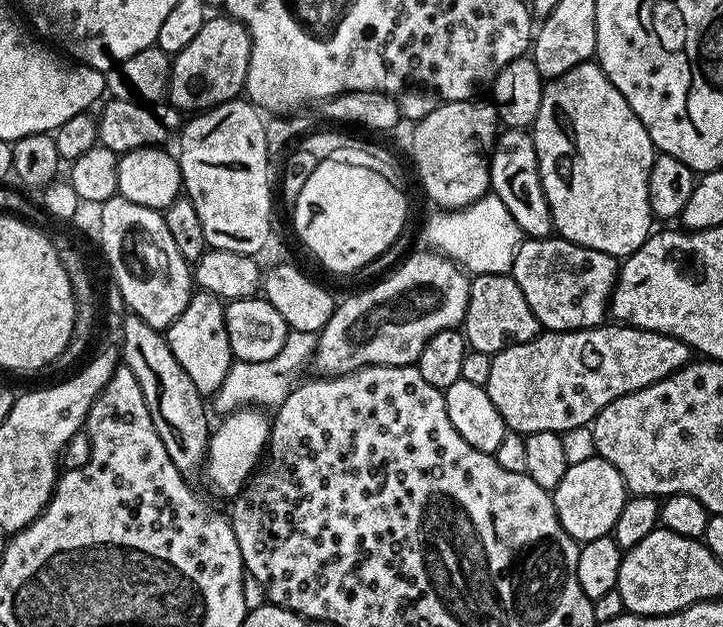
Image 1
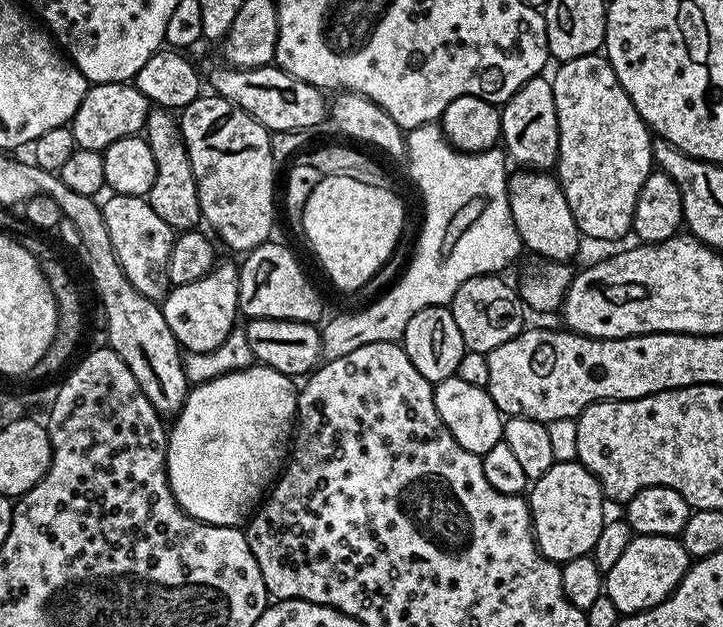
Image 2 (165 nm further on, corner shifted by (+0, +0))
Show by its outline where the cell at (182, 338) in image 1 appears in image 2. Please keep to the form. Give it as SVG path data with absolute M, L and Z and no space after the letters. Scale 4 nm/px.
M220 262L202 278L186 286L173 287L164 297L162 307L166 326L170 326L174 338L185 353L218 350L218 346L226 342L226 338L238 324L239 285L239 267L235 263L232 265Z

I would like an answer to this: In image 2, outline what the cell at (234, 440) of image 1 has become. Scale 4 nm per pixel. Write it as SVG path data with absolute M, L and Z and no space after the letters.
M256 362L251 368L222 374L189 391L182 410L170 424L168 457L168 485L185 514L207 524L234 528L255 513L290 455L298 395L297 385L292 384L293 377Z

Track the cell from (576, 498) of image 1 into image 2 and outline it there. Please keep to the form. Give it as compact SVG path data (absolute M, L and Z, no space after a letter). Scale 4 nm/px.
M561 460L550 466L527 493L528 509L532 515L532 533L540 553L561 566L570 558L591 553L602 526L606 523L606 497L600 479L576 460Z

